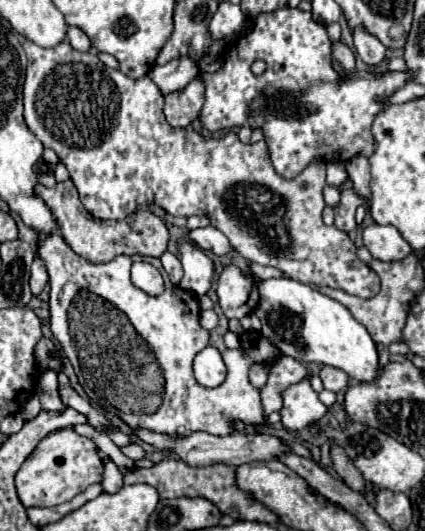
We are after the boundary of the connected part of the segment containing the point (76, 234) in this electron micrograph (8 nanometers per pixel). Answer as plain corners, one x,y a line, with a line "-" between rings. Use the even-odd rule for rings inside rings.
71,180
57,182
53,188
45,188
43,184
35,184
33,192
43,198
45,206
51,210
59,234
65,238
65,242
85,260
93,264
105,264
113,260
119,254
141,254
141,256
153,256
159,258
167,250
169,232
165,228
165,222
151,214
149,210
137,210
129,214
123,220
95,220
83,210
83,204
79,200
77,188

